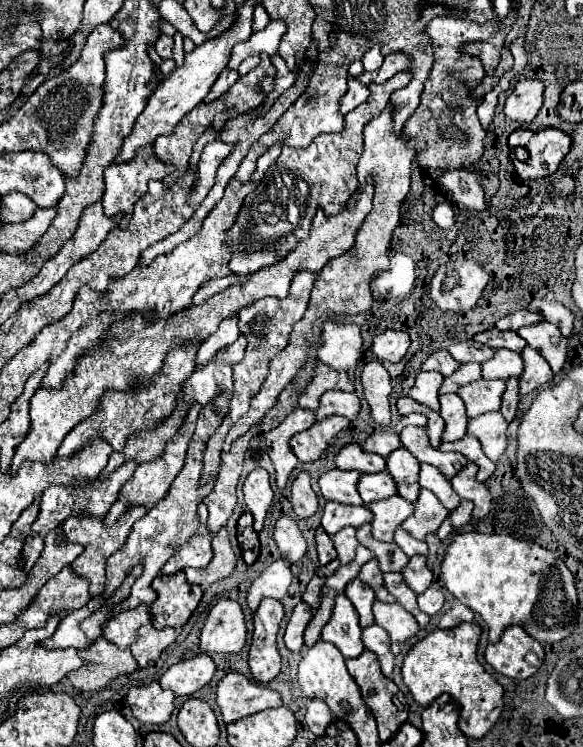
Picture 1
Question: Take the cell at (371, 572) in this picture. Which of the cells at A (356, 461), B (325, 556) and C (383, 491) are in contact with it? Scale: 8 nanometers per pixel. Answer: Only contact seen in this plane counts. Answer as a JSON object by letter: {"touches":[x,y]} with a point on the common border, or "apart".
{"A":"apart","B":"apart","C":"apart"}

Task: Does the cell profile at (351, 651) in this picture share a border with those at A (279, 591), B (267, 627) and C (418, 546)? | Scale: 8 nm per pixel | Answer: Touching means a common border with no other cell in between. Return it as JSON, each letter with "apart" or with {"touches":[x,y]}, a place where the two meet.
{"A":"apart","B":"apart","C":"apart"}

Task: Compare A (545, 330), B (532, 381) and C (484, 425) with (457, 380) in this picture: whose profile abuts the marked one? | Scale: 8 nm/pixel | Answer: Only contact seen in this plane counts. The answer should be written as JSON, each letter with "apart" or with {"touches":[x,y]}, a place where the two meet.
{"A":"apart","B":"apart","C":"apart"}

